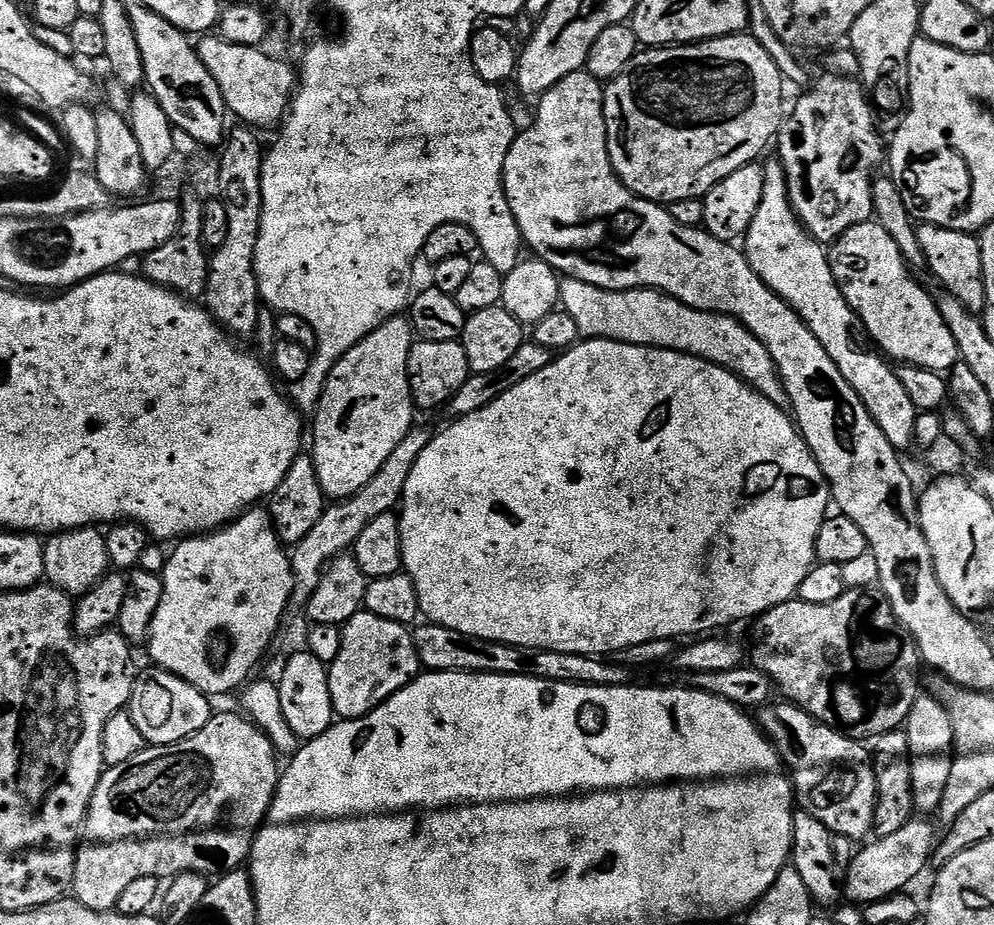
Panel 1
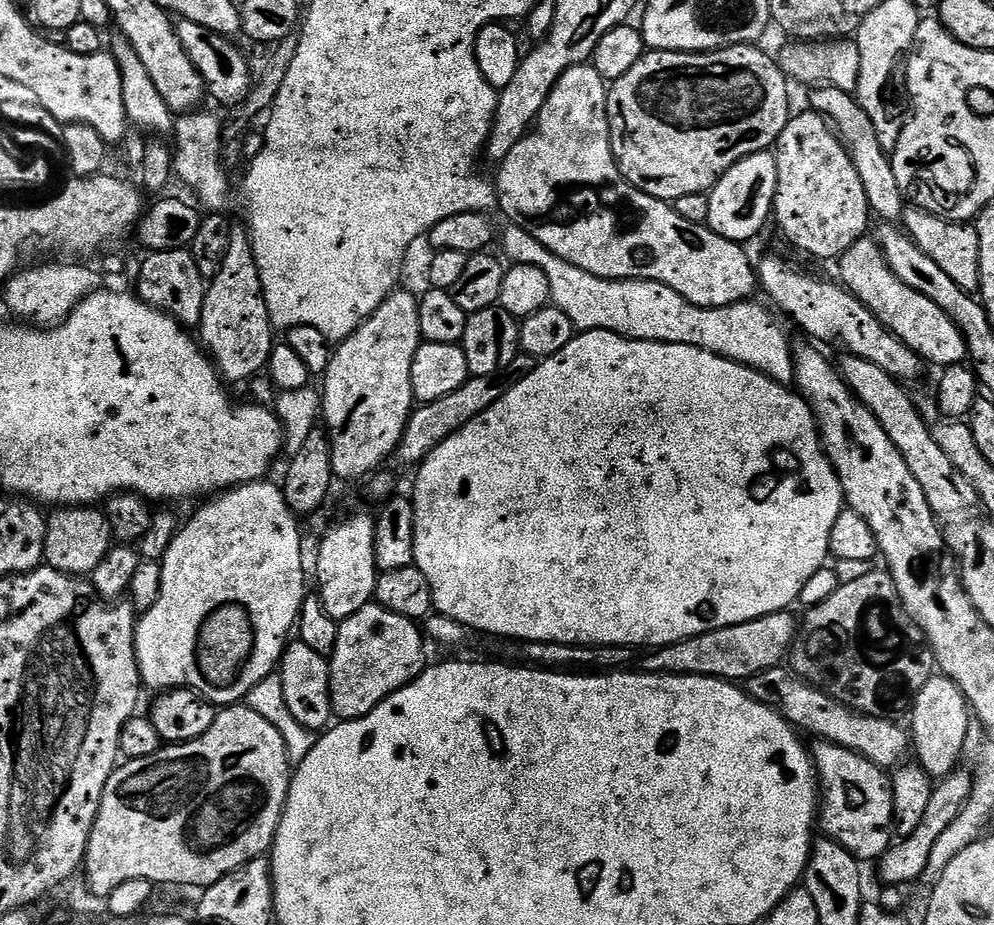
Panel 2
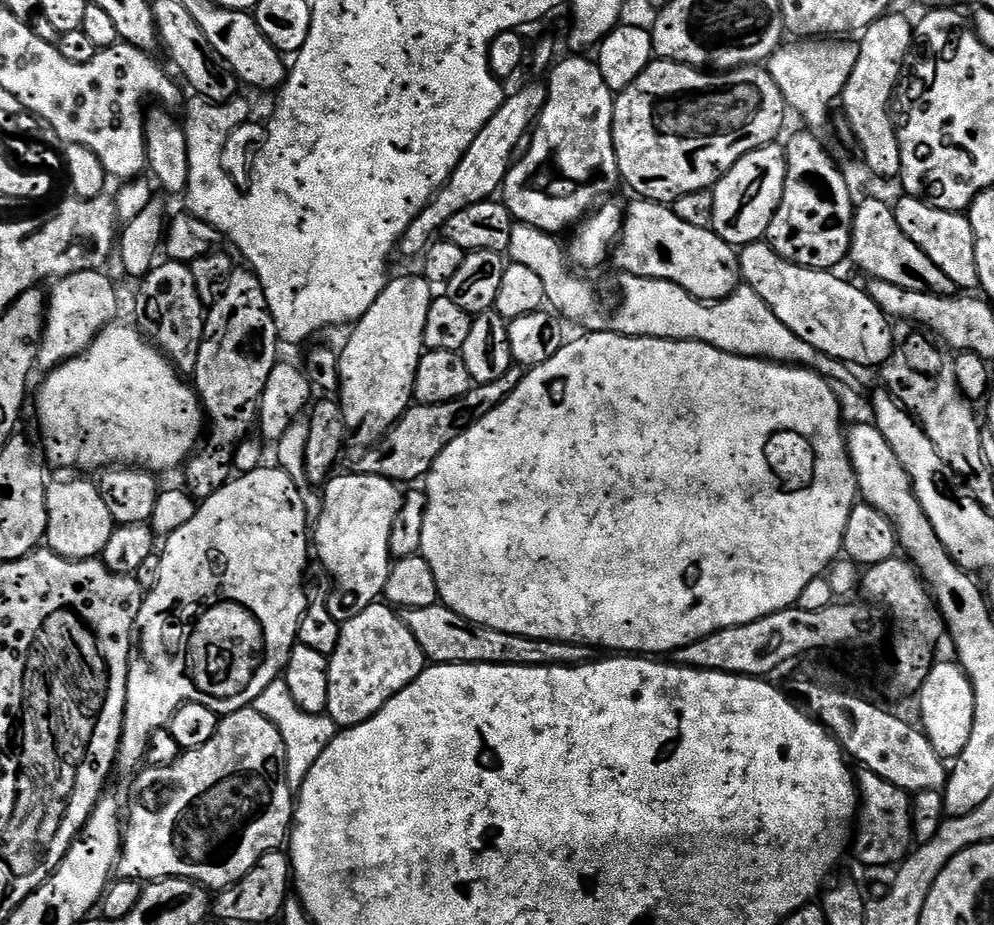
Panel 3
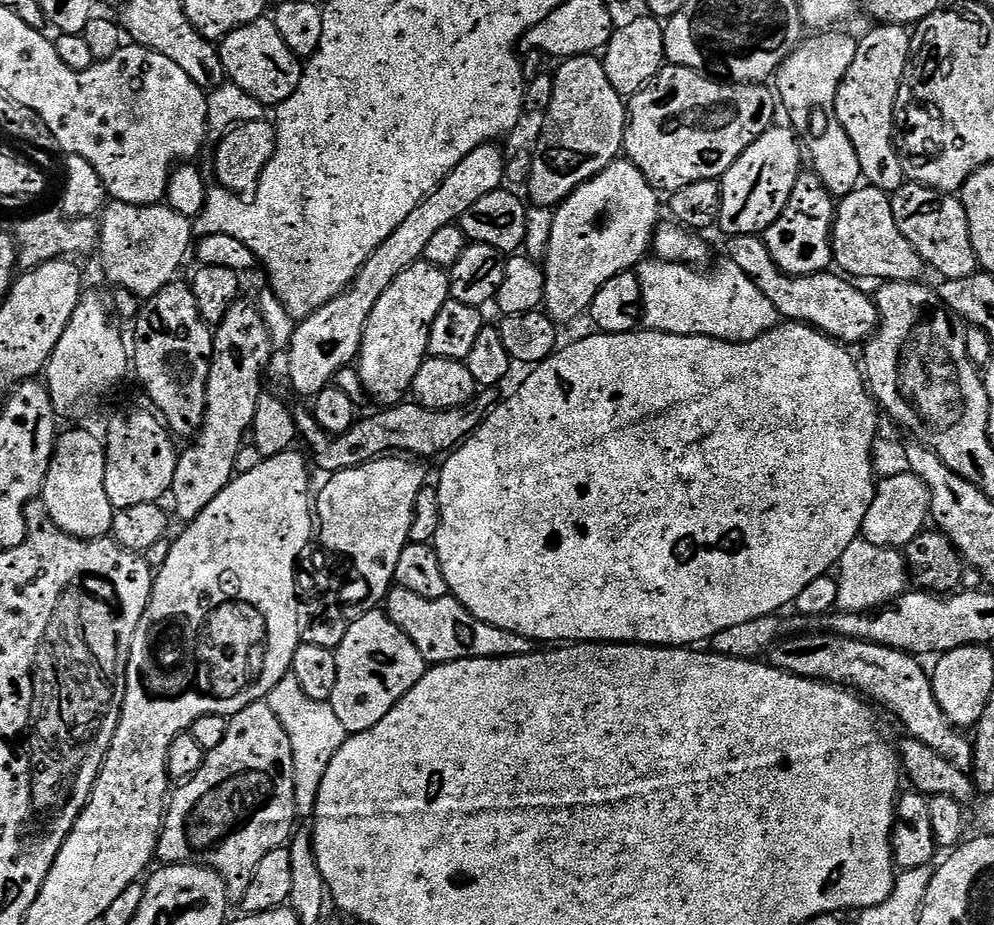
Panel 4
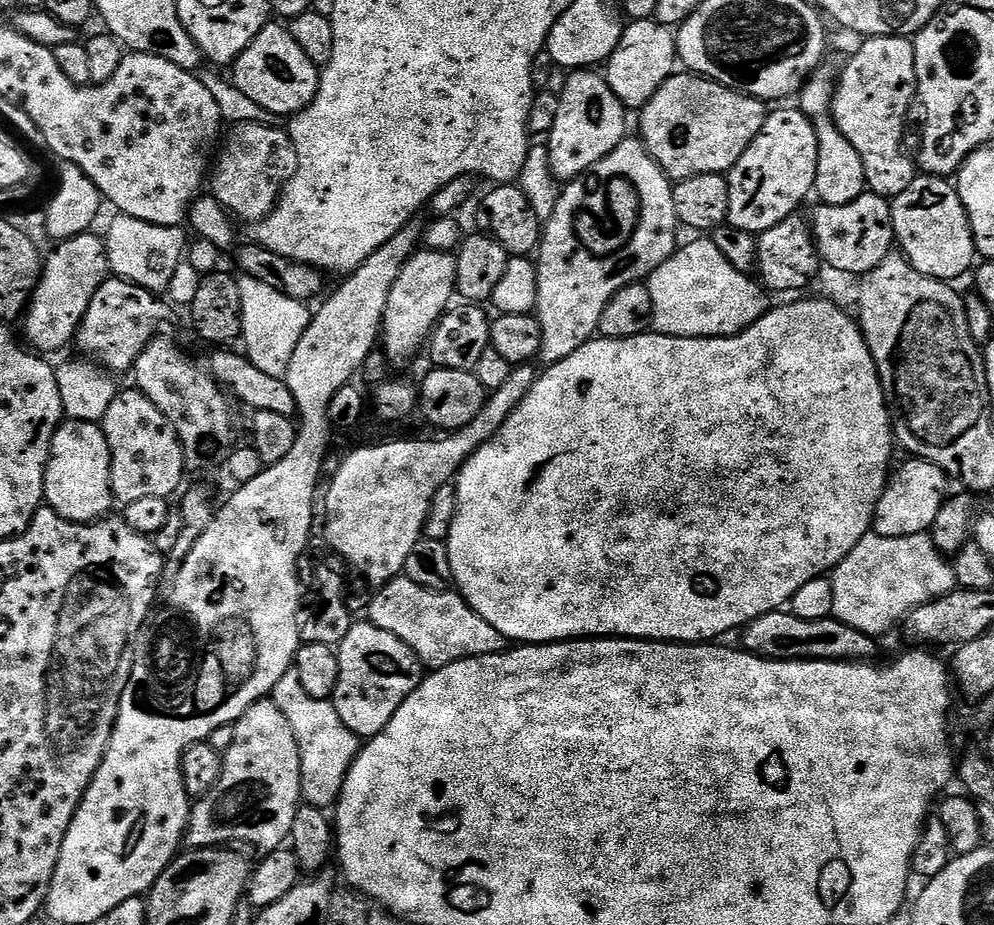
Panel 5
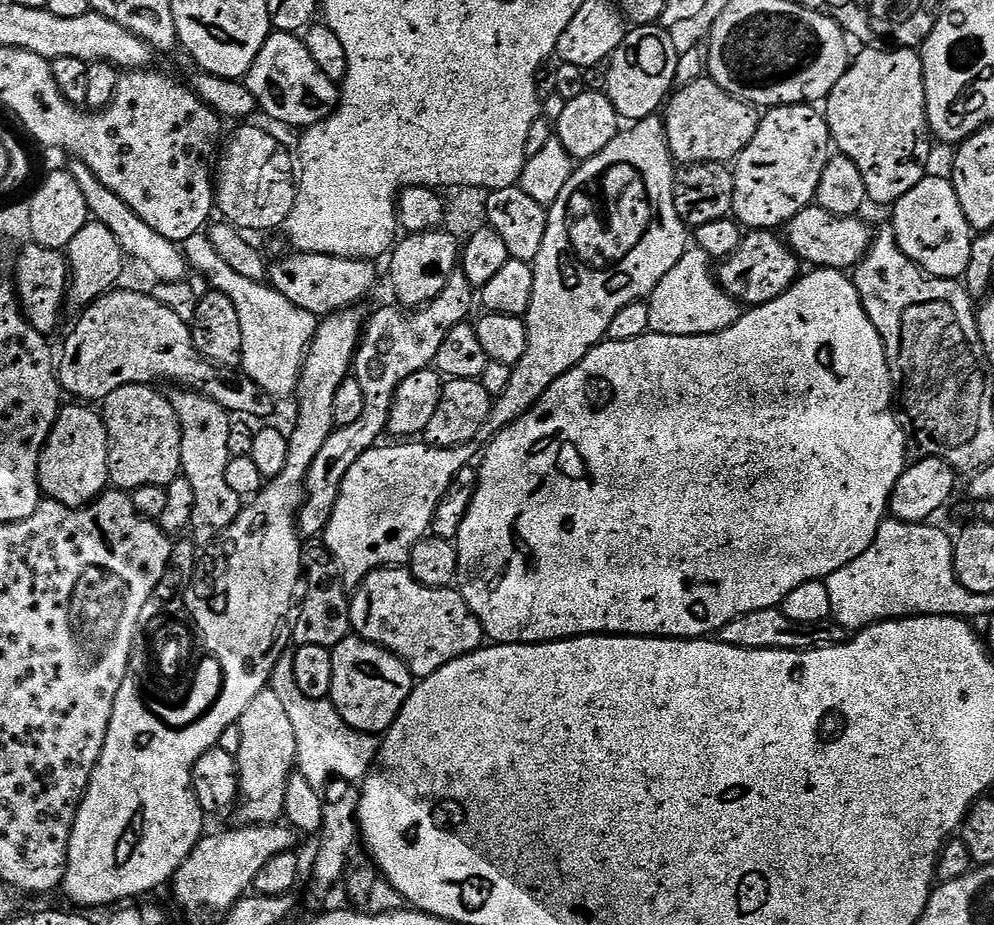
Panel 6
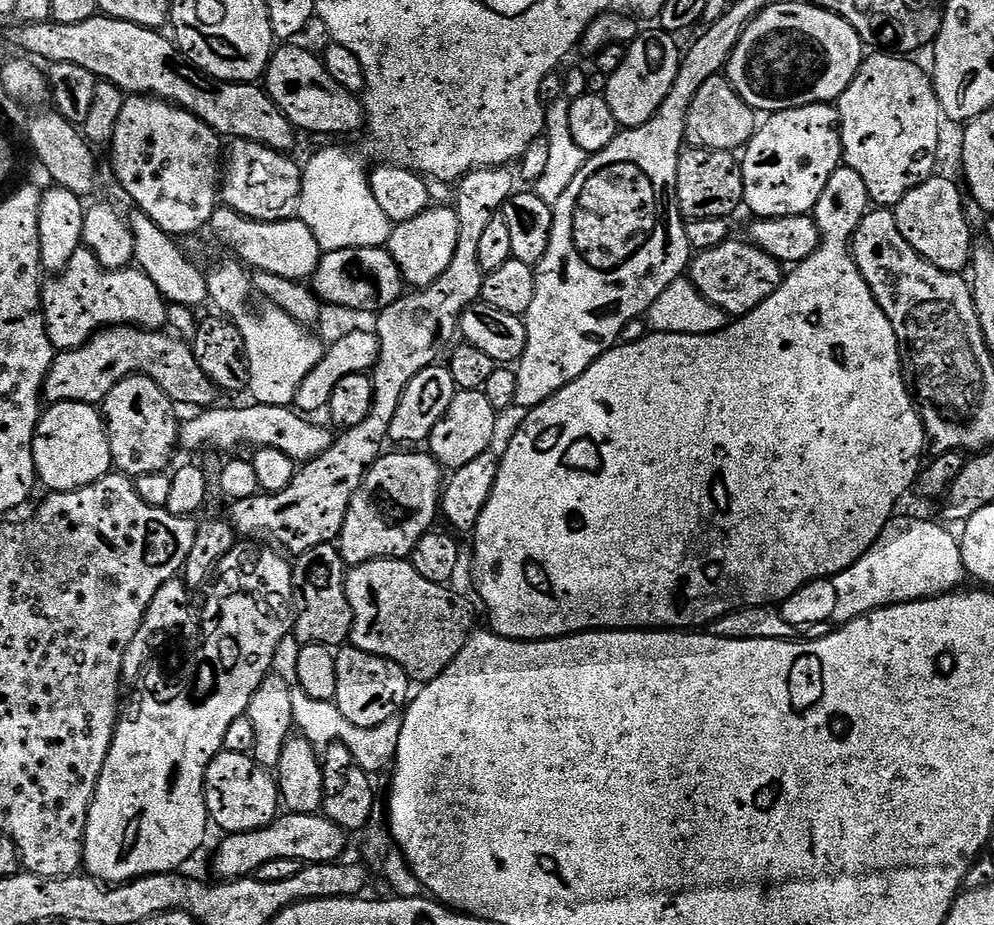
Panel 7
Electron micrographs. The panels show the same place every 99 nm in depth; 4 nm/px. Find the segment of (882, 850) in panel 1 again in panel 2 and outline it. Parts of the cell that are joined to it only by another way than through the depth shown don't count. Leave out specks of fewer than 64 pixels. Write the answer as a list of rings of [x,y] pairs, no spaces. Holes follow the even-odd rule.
[[[957,770],[943,777],[933,787],[930,806],[926,806],[926,818],[922,818],[922,822],[912,834],[897,839],[878,861],[880,876],[884,879],[882,881],[885,885],[907,886],[906,884],[911,880],[916,880],[923,872],[929,871],[930,850],[934,850],[934,842],[942,834],[942,830],[946,830],[946,826],[950,826],[950,822],[954,822],[954,818],[958,818],[958,814],[962,814],[972,793],[972,777],[971,771]]]

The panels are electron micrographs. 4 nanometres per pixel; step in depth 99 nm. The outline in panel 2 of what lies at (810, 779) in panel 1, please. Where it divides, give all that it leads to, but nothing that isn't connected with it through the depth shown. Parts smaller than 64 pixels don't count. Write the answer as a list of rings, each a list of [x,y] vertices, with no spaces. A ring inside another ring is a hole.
[[[829,740],[813,743],[810,755],[814,771],[818,777],[818,820],[824,823],[823,835],[829,840],[836,840],[854,858],[861,862],[879,861],[894,843],[894,794],[892,793],[892,778],[885,769],[879,768],[874,762],[862,758],[857,752],[846,750]]]

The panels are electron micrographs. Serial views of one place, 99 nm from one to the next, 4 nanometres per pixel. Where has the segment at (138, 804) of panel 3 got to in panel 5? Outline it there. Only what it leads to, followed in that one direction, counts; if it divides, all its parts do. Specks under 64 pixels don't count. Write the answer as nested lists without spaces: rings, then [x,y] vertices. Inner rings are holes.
[[[270,698],[251,704],[242,714],[242,718],[234,725],[234,742],[222,754],[222,774],[205,796],[199,797],[191,805],[188,814],[188,831],[186,844],[193,848],[222,848],[249,844],[257,848],[260,854],[267,854],[275,848],[285,847],[291,837],[294,826],[294,814],[298,814],[302,803],[300,794],[300,751],[294,738],[294,730],[290,730],[290,722],[286,722],[282,710]]]

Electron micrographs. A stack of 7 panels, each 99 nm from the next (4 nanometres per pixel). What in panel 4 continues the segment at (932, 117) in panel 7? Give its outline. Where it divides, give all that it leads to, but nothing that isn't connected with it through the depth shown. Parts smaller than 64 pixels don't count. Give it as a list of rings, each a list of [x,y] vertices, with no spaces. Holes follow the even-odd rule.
[[[881,24],[872,26],[872,29],[863,37],[859,37],[854,54],[854,62],[850,62],[850,70],[842,78],[836,95],[836,113],[838,122],[842,122],[842,130],[846,130],[850,142],[854,142],[854,151],[858,153],[858,166],[861,177],[871,187],[886,193],[898,191],[906,182],[904,167],[900,161],[897,141],[892,141],[892,123],[897,123],[896,99],[900,96],[900,87],[905,87],[906,73],[910,68],[912,55],[912,32],[902,24]]]

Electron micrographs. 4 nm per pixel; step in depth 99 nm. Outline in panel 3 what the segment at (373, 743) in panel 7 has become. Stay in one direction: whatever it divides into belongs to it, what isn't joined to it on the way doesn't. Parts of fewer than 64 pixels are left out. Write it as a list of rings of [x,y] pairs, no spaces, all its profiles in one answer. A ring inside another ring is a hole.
[[[282,678],[270,682],[270,686],[258,694],[254,707],[262,718],[270,718],[278,734],[282,734],[282,742],[286,746],[286,778],[293,790],[299,790],[302,782],[306,782],[306,774],[310,774],[310,766],[318,762],[322,750],[326,750],[335,738],[338,731],[336,723],[323,712],[307,712],[298,706],[294,694],[290,694],[290,686],[286,686]]]

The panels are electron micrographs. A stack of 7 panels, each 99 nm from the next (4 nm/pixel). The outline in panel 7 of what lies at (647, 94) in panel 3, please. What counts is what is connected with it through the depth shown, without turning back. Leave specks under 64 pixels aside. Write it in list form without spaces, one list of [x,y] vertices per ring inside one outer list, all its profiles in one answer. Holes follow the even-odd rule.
[[[721,74],[710,78],[710,82],[702,82],[702,90],[698,90],[694,102],[690,102],[684,134],[687,143],[693,148],[736,152],[747,145],[757,127],[758,113],[756,109],[751,108],[734,90],[727,75]]]

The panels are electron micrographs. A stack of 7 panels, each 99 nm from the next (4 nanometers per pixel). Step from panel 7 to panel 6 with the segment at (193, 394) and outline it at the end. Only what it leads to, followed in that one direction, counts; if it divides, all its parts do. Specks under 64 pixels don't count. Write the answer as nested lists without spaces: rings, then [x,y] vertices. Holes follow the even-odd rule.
[[[113,290],[108,293],[107,296],[100,296],[87,308],[83,309],[79,313],[80,321],[72,328],[72,333],[68,336],[68,341],[64,344],[64,353],[59,353],[58,356],[58,379],[60,381],[60,387],[65,393],[68,392],[72,396],[77,396],[77,401],[80,402],[92,402],[88,400],[96,400],[96,402],[104,401],[110,393],[114,390],[118,390],[122,386],[130,386],[131,384],[150,384],[155,385],[156,380],[169,380],[170,383],[176,384],[172,386],[179,386],[184,390],[191,390],[193,392],[201,392],[206,398],[210,398],[214,402],[218,402],[218,406],[222,406],[230,414],[237,414],[241,412],[244,416],[268,416],[272,412],[272,405],[274,405],[273,396],[258,386],[257,382],[252,381],[243,371],[233,370],[231,368],[221,368],[218,364],[212,364],[202,355],[194,346],[194,338],[192,337],[192,329],[190,324],[182,319],[178,318],[177,314],[160,302],[156,301],[152,295],[147,291],[145,292],[120,292],[121,290]]]

